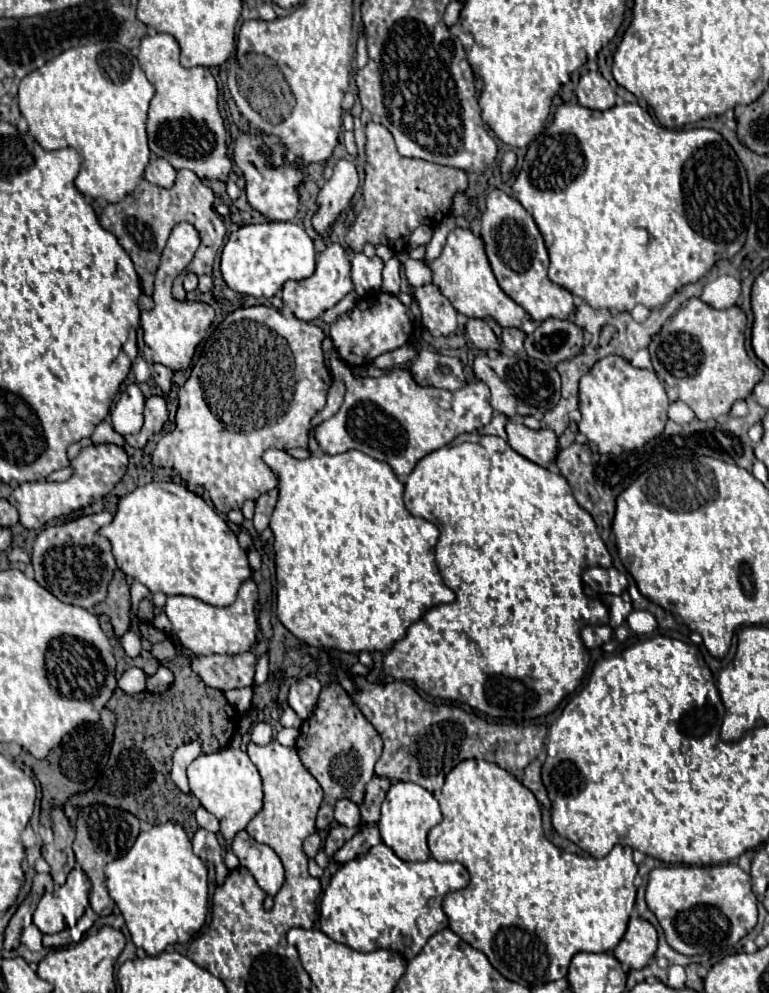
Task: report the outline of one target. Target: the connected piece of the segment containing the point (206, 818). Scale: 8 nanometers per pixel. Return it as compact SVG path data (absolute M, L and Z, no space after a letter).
M200 806L200 808L196 810L196 820L198 820L198 826L202 826L202 828L206 828L206 830L210 830L210 832L214 832L214 830L220 828L220 824L216 822L216 818L214 818L204 806Z

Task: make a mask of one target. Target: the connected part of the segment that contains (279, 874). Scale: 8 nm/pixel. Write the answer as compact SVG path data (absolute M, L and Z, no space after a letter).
M242 830L236 834L232 842L232 850L240 860L240 866L248 868L250 874L256 878L258 886L266 893L264 908L269 910L273 906L273 898L284 884L284 866L278 858L278 854L266 846L258 844L254 838Z

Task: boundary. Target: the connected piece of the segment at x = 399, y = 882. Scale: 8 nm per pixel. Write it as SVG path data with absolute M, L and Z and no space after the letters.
M386 844L372 846L366 854L346 862L332 876L328 888L322 894L320 902L320 930L328 934L334 942L346 944L356 952L374 952L374 950L392 950L402 954L406 960L412 960L428 942L428 938L448 926L448 918L442 910L442 900L448 892L462 890L468 884L468 870L460 862L436 862L428 858L426 862L406 862L400 860L394 850Z

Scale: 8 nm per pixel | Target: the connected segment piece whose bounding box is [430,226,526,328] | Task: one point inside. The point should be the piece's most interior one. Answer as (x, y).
(462, 272)

